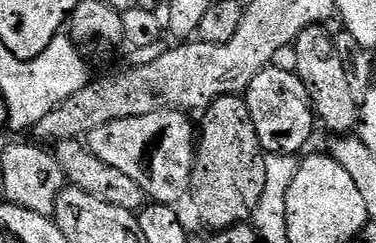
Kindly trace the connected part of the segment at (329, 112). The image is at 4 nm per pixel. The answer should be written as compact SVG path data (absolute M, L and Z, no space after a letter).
M325 24L309 25L295 39L292 46L295 61L292 62L299 79L306 84L310 92L310 100L314 102L314 112L317 120L322 121L338 135L346 135L357 126L359 98L355 97L350 86L350 70L335 38L330 37Z

